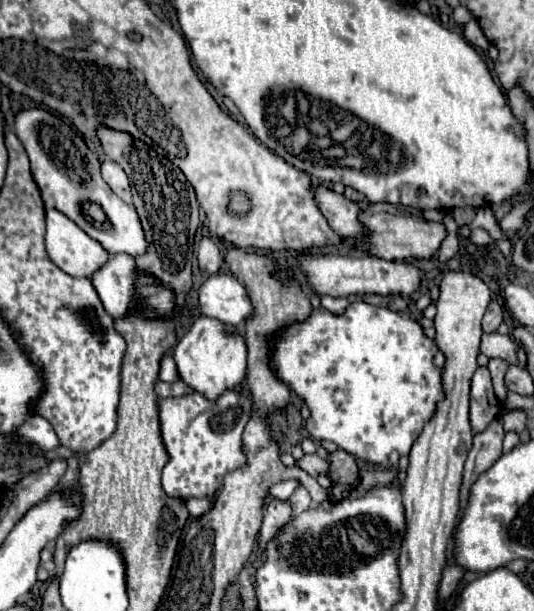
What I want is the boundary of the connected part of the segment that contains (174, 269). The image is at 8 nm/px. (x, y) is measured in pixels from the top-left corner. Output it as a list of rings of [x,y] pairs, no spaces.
[[[101,128],[99,140],[101,146],[113,162],[121,164],[125,174],[135,180],[133,188],[133,204],[145,228],[145,236],[149,236],[149,252],[145,256],[137,256],[137,266],[143,272],[157,276],[161,282],[169,284],[177,292],[177,306],[183,308],[185,292],[191,288],[191,264],[193,264],[193,238],[199,228],[199,202],[195,198],[193,186],[185,178],[173,178],[173,186],[167,186],[167,174],[161,158],[149,150],[145,144],[135,142],[125,132],[113,132],[109,128]]]

